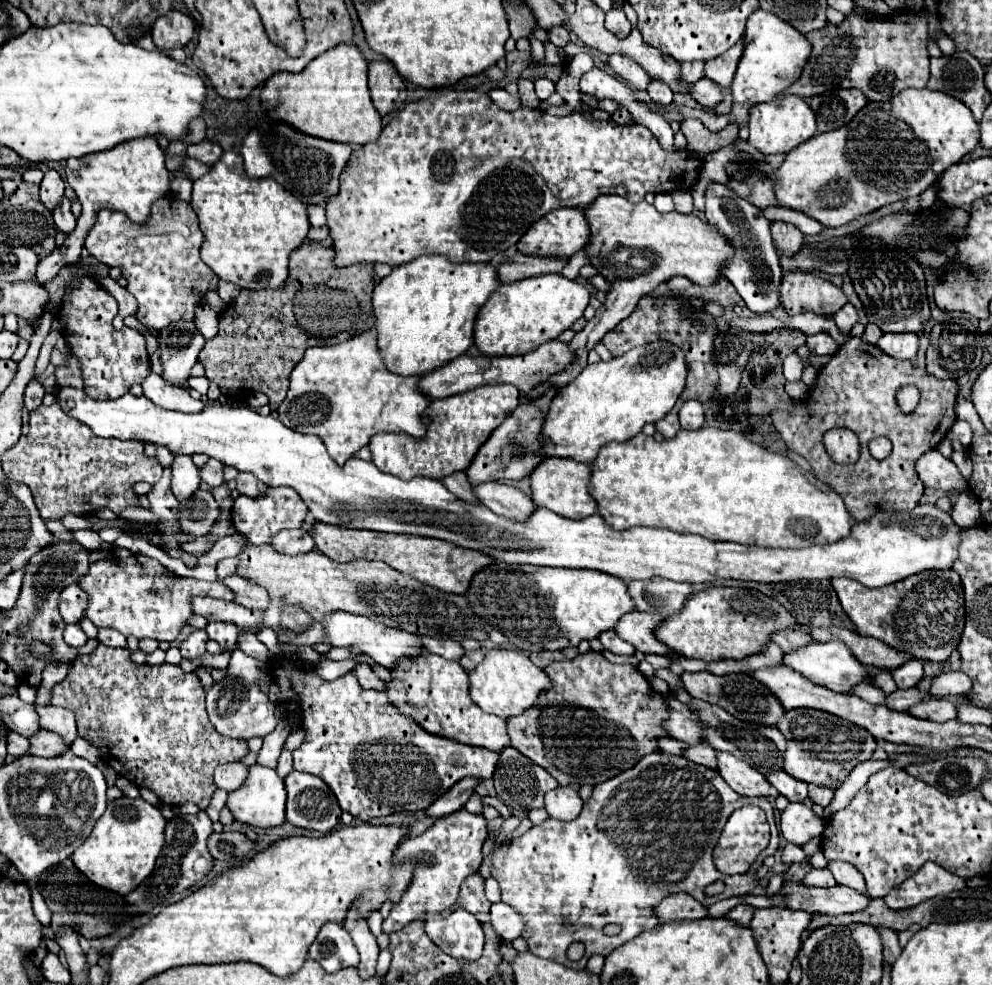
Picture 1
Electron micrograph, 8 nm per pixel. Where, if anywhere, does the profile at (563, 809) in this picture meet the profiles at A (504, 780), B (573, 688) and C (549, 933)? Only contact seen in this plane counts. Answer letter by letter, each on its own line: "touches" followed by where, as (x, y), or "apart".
A: touches (546, 793)
B: touches (568, 785)
C: touches (568, 821)

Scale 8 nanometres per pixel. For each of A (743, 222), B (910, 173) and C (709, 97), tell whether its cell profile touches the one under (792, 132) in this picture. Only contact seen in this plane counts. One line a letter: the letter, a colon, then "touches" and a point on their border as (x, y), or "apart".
A: apart
B: touches (802, 143)
C: apart

